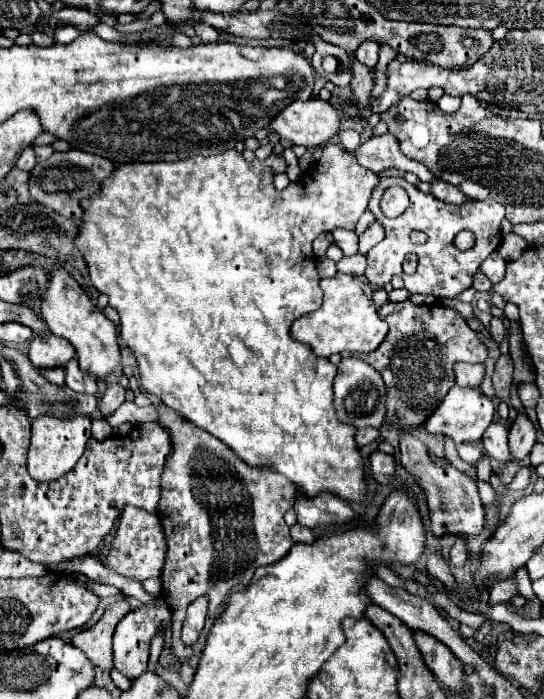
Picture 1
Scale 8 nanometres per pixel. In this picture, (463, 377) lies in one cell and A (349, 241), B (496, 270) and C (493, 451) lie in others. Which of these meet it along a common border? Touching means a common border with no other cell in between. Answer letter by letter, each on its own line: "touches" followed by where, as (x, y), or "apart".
A: apart
B: apart
C: apart

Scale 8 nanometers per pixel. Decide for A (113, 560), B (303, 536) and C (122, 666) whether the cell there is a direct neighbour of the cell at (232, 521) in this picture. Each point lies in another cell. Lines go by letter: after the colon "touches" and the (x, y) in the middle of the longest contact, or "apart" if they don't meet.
A: touches (165, 542)
B: touches (290, 535)
C: touches (167, 607)

